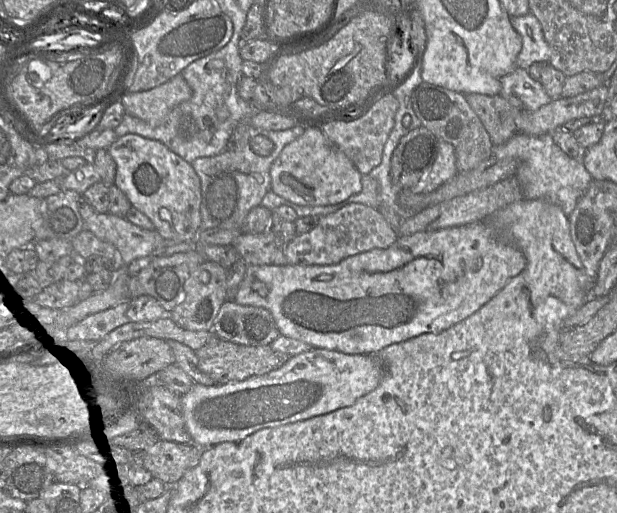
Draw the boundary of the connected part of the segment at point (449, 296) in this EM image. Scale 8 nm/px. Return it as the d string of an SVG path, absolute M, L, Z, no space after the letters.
M482 221L436 231L417 232L408 236L399 236L387 248L373 249L350 256L332 265L248 265L245 275L234 296L237 304L267 309L282 336L307 343L312 348L338 351L344 354L376 354L395 343L400 343L421 334L441 333L458 324L485 305L512 278L518 276L526 267L524 254L513 243L493 235Z

